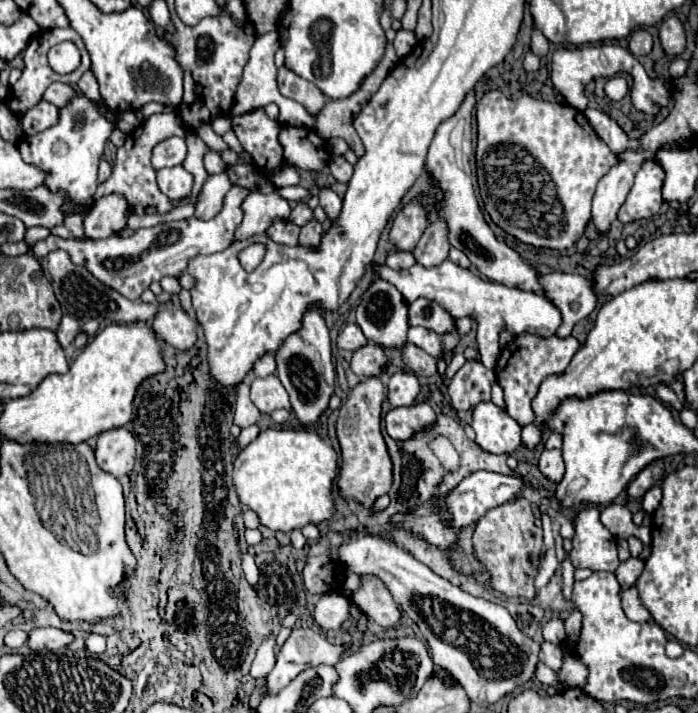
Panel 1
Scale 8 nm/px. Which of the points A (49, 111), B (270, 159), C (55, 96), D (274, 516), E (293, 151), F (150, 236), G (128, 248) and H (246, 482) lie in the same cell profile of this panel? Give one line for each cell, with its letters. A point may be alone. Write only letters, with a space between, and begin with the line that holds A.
A
B
C
D H
E
F G

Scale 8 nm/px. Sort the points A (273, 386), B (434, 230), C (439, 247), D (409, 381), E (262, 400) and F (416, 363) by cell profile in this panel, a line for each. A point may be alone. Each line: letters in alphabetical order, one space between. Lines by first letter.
A E
B C
D
F

